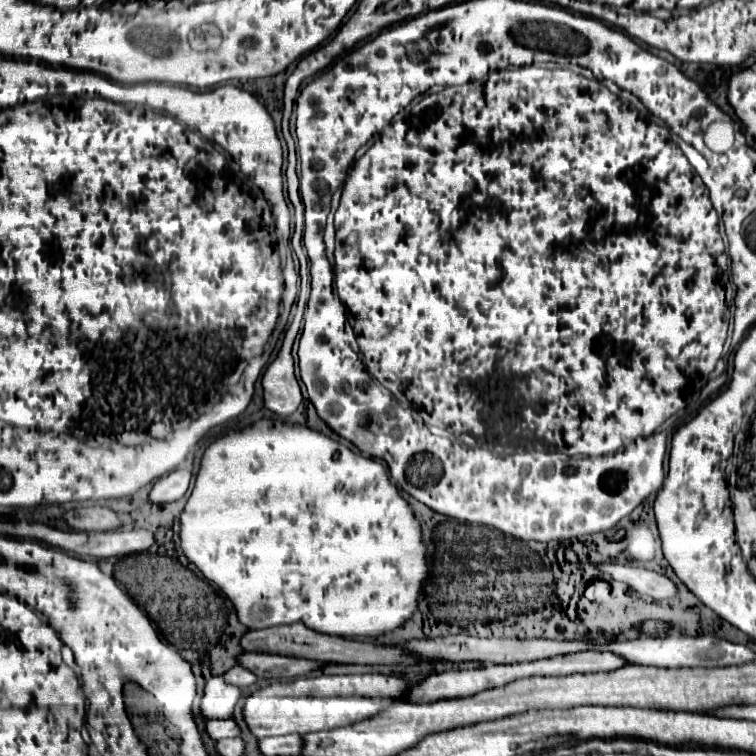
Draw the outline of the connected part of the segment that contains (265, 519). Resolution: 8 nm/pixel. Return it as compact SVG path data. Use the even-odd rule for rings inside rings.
M266 418L242 430L228 430L222 438L216 438L206 448L200 460L200 470L196 474L194 490L180 514L178 536L180 536L180 548L184 556L202 572L202 576L210 584L216 584L220 592L234 604L240 624L244 624L248 630L304 622L310 630L320 632L320 634L344 636L344 638L346 636L376 638L380 634L386 634L404 626L414 616L414 612L418 610L418 598L422 594L424 582L430 576L428 546L422 538L420 522L414 510L410 508L408 500L404 500L398 488L390 482L382 462L372 460L360 452L354 452L348 446L334 442L332 438L328 438L326 434L318 430L310 430L308 426L266 420Z

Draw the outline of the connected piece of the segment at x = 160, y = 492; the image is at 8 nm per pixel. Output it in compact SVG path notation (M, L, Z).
M174 470L168 476L160 478L152 486L152 490L148 494L148 500L150 502L160 502L160 504L180 500L188 490L188 482L190 482L190 472L188 470Z

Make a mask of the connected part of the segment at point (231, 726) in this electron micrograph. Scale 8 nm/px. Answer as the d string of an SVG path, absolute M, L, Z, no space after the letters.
M232 718L228 720L208 720L206 722L206 734L212 740L222 740L222 738L236 738L240 736L240 728Z

